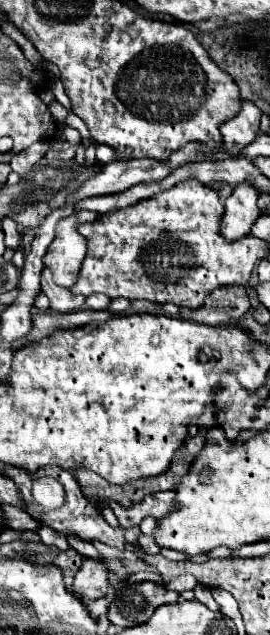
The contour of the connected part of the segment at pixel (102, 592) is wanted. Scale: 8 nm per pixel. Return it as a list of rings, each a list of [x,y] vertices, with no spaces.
[[[85,559],[79,573],[75,575],[73,587],[75,587],[73,591],[81,599],[85,599],[85,597],[87,599],[105,597],[107,589],[109,589],[109,569],[107,569],[105,561],[101,561],[101,559]]]

